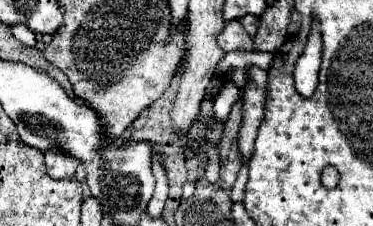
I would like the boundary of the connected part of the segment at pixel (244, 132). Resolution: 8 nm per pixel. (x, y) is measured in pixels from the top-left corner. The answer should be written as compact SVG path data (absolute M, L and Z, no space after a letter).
M253 65L251 77L245 89L245 105L243 105L243 125L239 131L239 150L243 163L248 162L254 152L258 128L264 117L265 95L267 95L267 71Z

